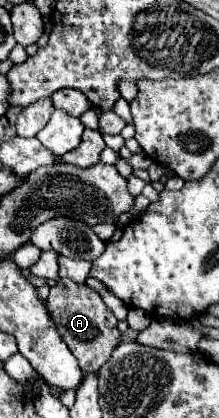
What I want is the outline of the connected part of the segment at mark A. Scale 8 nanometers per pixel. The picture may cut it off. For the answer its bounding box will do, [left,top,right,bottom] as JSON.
[45,279,119,373]

